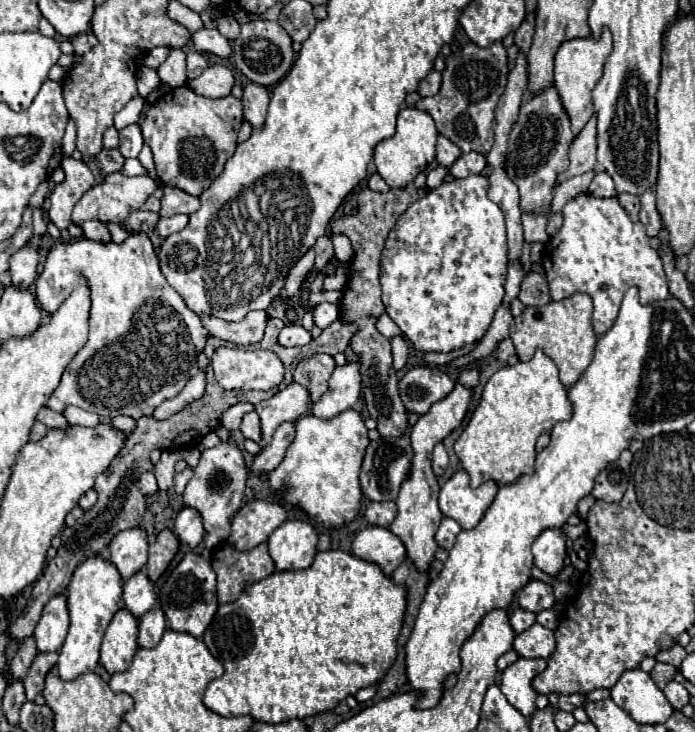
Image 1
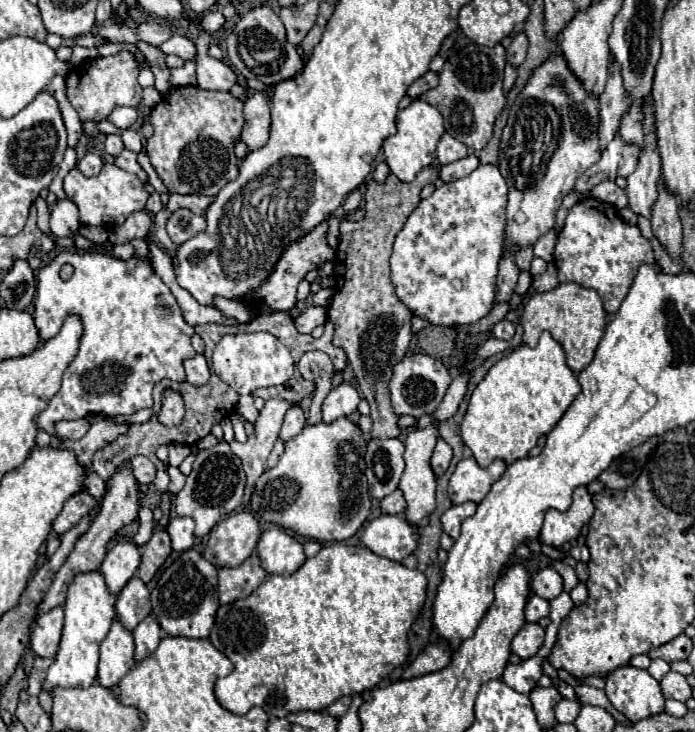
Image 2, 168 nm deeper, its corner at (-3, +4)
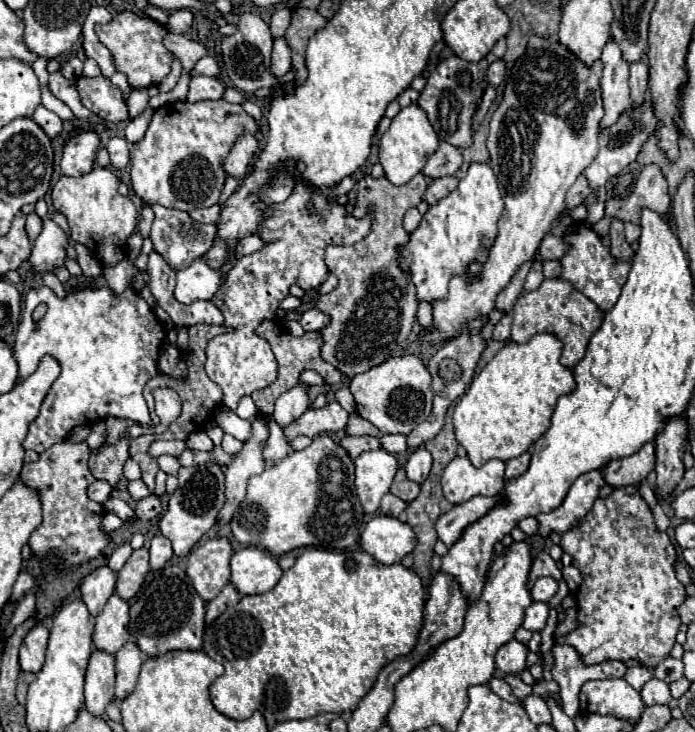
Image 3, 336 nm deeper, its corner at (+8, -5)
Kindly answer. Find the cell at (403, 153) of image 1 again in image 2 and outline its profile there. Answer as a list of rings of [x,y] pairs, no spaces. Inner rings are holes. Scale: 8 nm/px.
[[[422,98],[412,100],[412,104],[404,110],[400,110],[398,118],[396,118],[396,128],[398,132],[394,136],[388,136],[384,140],[384,154],[386,154],[386,162],[392,170],[394,176],[398,176],[402,182],[412,182],[416,178],[416,174],[434,162],[436,158],[436,146],[440,136],[444,134],[444,124],[442,124],[442,114],[430,106],[428,102],[424,102]]]

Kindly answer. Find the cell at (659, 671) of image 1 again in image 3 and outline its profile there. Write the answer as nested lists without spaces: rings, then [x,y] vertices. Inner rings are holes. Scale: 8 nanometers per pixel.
[[[629,667],[627,675],[625,675],[625,681],[639,691],[651,677],[653,677],[653,673],[647,667]]]

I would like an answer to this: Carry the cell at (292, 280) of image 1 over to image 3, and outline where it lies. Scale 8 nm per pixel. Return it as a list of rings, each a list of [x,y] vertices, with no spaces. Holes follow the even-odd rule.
[[[299,183],[285,203],[267,209],[259,231],[259,237],[267,241],[267,245],[251,255],[241,257],[227,273],[227,279],[217,295],[211,299],[223,311],[225,325],[235,329],[233,333],[217,335],[209,341],[205,361],[209,379],[223,389],[223,403],[227,409],[235,411],[241,397],[265,389],[277,379],[277,361],[271,345],[257,337],[255,329],[267,317],[275,317],[279,303],[289,295],[291,285],[299,285],[307,291],[319,287],[325,281],[329,273],[325,269],[327,245],[353,245],[369,233],[369,227],[371,215],[355,219],[353,215],[345,213],[343,205],[329,203],[325,195],[313,191],[305,183]],[[247,309],[257,309],[257,313],[249,315]]]

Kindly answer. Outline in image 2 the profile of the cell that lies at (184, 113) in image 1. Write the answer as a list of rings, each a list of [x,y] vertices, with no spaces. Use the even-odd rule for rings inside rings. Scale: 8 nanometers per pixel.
[[[198,86],[176,88],[152,108],[154,134],[146,140],[146,154],[172,194],[216,196],[238,176],[234,144],[244,126],[242,102],[230,92],[208,92]]]

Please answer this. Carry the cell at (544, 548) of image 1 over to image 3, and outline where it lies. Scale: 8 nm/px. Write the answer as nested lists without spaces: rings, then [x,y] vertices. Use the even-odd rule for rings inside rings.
[[[591,471],[591,473],[585,473],[579,479],[575,479],[575,483],[571,485],[561,507],[557,507],[549,513],[537,515],[537,525],[539,525],[537,533],[543,539],[547,539],[551,533],[563,535],[569,529],[577,527],[579,521],[593,507],[593,501],[597,499],[597,493],[603,485],[605,485],[605,481],[601,477],[601,471]]]

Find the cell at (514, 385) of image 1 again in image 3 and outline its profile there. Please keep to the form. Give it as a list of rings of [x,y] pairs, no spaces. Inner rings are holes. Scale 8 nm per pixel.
[[[537,333],[523,345],[507,343],[473,379],[453,413],[457,443],[465,447],[473,467],[489,459],[519,457],[549,429],[557,399],[575,389],[573,373],[559,363],[559,355],[561,341],[555,335]]]

